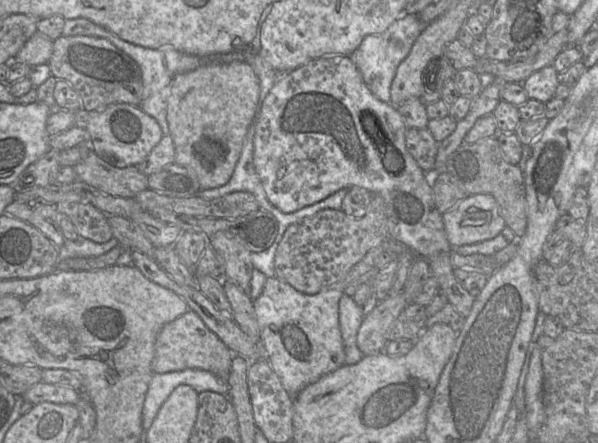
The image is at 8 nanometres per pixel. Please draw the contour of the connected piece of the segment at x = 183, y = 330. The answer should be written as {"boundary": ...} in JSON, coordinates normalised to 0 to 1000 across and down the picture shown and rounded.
{"boundary":[[[318,698],[299,718],[279,729],[266,747],[254,815],[258,842],[281,842],[309,833],[336,833],[360,844],[368,856],[381,851],[391,799]]]}

